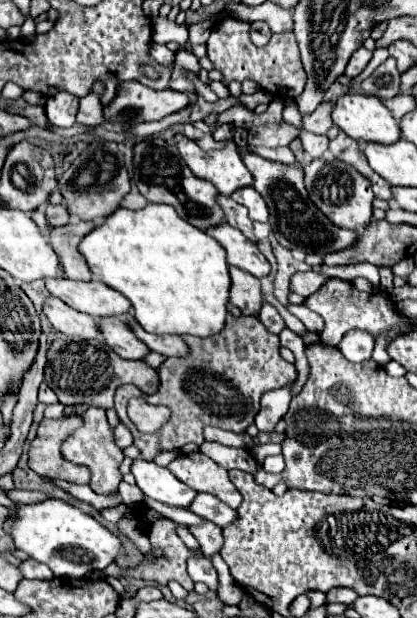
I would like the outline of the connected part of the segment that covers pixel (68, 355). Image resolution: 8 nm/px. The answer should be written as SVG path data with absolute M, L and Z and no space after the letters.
M55 338L47 350L45 382L51 390L55 390L61 402L91 404L107 410L113 406L113 394L121 384L135 384L149 394L157 390L159 376L143 360L125 360L99 340L73 342L67 338Z

